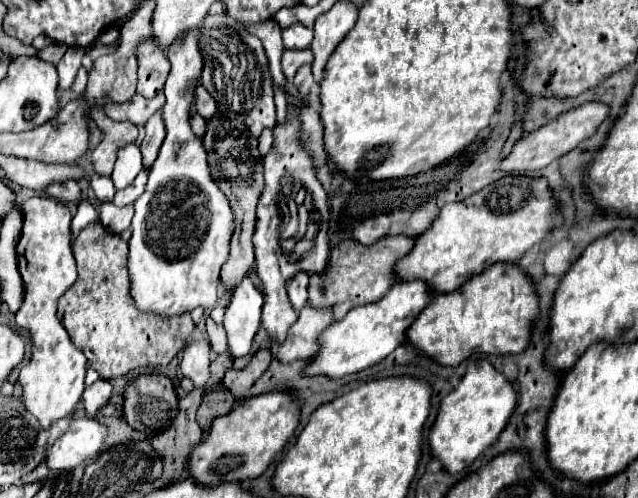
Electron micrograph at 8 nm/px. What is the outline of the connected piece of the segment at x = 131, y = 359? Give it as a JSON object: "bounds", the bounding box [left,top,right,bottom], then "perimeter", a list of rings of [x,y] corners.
{"bounds":[58,222,194,380],"perimeter":[[[100,222],[80,230],[72,240],[72,252],[78,264],[78,278],[58,302],[60,322],[68,330],[72,344],[84,352],[102,380],[124,378],[134,370],[166,368],[194,330],[190,314],[154,318],[134,308],[128,294],[128,242],[122,242],[118,234],[108,232]]]}

